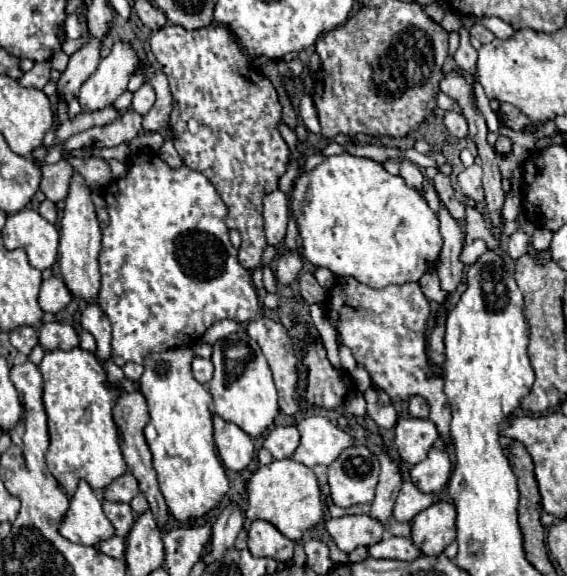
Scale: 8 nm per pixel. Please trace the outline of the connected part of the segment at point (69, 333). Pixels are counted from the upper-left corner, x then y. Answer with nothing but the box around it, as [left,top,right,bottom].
[39,323,79,351]

